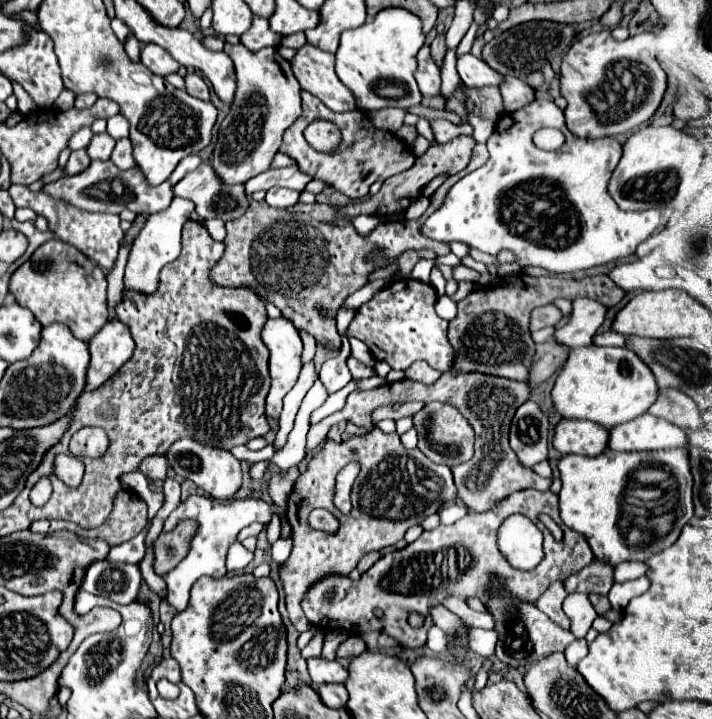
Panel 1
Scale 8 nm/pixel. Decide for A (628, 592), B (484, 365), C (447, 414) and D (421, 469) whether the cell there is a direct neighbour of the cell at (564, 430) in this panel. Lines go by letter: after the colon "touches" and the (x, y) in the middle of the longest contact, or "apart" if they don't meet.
A: apart
B: apart
C: apart
D: apart

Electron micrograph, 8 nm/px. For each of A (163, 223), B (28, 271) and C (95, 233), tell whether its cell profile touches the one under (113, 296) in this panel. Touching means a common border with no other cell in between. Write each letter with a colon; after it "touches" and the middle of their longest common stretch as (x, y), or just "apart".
A: touches (125, 266)
B: touches (106, 296)
C: touches (116, 258)

